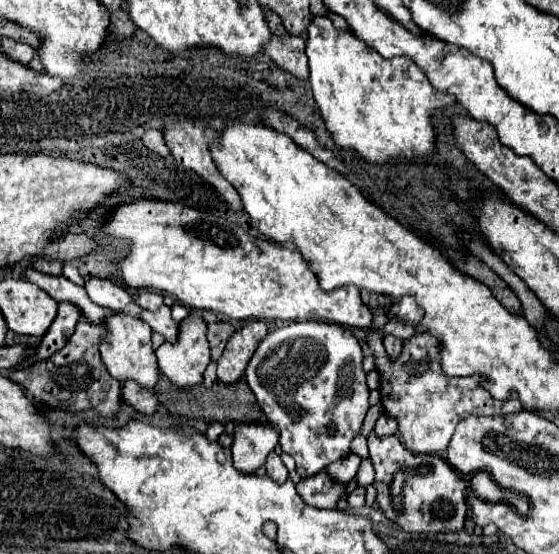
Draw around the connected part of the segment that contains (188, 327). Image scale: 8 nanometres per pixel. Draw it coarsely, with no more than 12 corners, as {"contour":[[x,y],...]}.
{"contour":[[199,314],[179,322],[177,342],[157,348],[157,362],[177,386],[203,382],[211,354]]}

